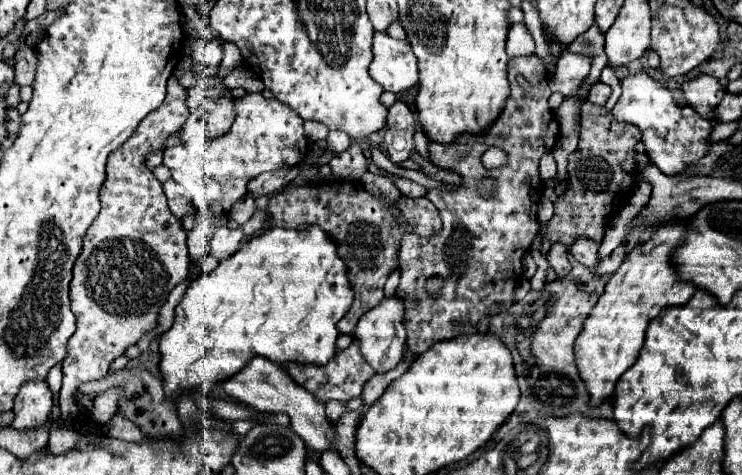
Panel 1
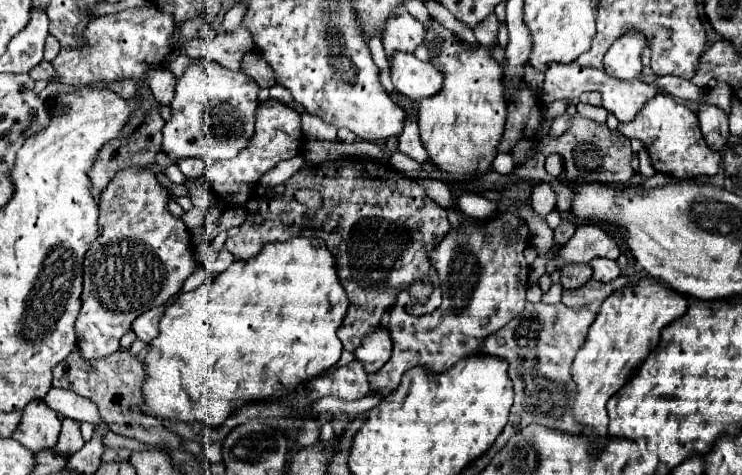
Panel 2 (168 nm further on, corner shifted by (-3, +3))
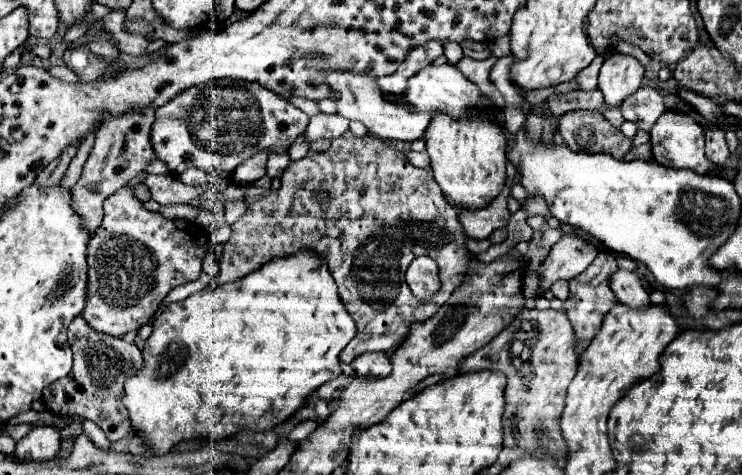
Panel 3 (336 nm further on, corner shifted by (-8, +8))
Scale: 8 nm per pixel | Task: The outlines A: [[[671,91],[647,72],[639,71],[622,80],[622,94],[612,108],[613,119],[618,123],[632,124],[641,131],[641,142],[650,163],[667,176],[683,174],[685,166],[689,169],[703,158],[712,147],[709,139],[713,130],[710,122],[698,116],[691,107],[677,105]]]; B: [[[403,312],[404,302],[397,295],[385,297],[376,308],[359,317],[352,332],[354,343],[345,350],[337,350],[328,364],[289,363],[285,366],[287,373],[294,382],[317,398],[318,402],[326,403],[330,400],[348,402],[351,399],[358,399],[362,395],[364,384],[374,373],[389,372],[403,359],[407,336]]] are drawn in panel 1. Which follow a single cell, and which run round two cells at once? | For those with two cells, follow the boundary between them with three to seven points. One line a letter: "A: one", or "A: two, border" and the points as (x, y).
A: one
B: two, border (354, 343), (357, 344), (361, 355), (374, 372)

